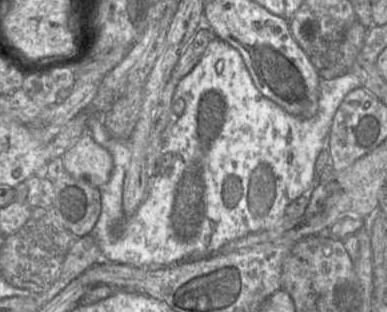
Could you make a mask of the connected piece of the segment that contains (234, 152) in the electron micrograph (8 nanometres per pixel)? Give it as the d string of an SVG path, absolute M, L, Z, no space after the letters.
M215 38L209 44L198 64L189 74L179 80L176 85L174 100L182 98L185 101L186 108L182 115L174 117L173 124L167 128L166 138L162 147L162 154L167 154L167 152L173 152L176 154L174 167L171 172L161 174L155 179L150 179L150 187L146 199L139 206L137 211L131 215L126 214L123 209L123 182L131 160L130 143L128 140L122 140L109 135L101 122L100 116L90 116L88 120L87 133L90 134L99 145L107 149L113 158L113 170L111 172L110 179L107 183L99 187L102 202L101 213L93 230L89 234L94 238L100 248L102 252L102 259L108 262L123 263L139 267L168 267L177 263L202 259L214 255L226 243L234 239L240 238L251 232L267 229L277 224L285 217L286 207L313 185L315 178L315 161L320 152L327 145L327 138L330 133L332 120L336 111L345 96L360 86L361 82L359 77L352 71L333 79L321 79L317 113L309 118L294 116L286 112L274 101L265 97L257 89L244 60L237 49L225 41Z

